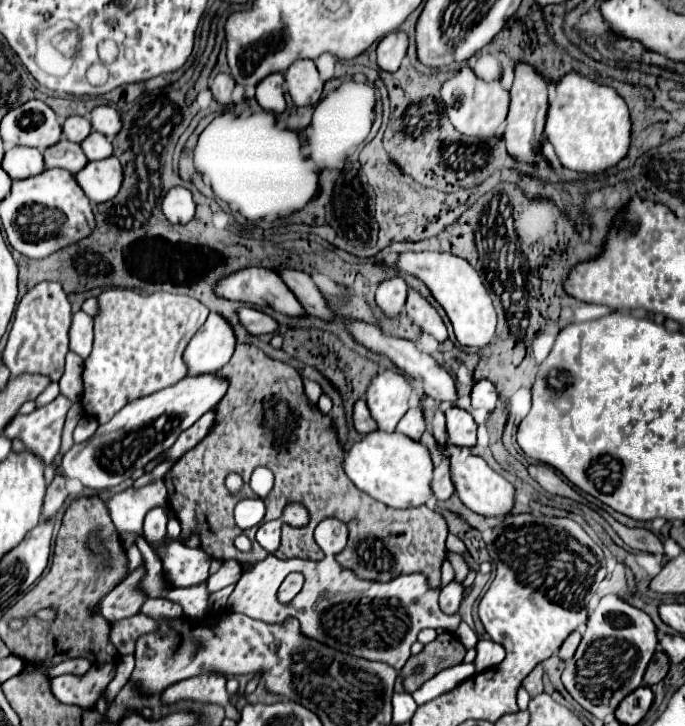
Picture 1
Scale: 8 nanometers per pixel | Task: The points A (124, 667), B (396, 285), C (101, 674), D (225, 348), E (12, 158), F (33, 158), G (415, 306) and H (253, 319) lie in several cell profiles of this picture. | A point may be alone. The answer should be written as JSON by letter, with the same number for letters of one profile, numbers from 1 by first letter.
{"A":1,"B":2,"C":3,"D":4,"E":5,"F":5,"G":6,"H":7}

